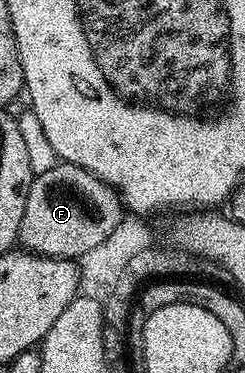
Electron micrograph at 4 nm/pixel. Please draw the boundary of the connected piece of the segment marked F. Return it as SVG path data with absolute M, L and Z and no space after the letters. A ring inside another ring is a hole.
M60 161L52 169L33 176L26 207L23 208L22 223L19 225L18 241L23 248L33 253L75 260L91 248L98 247L123 219L123 202L112 186L76 164Z

